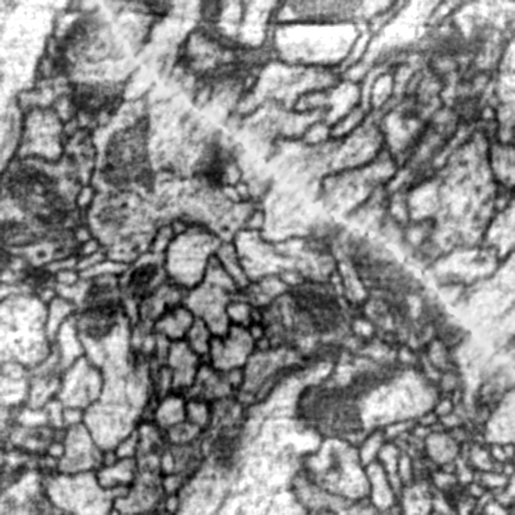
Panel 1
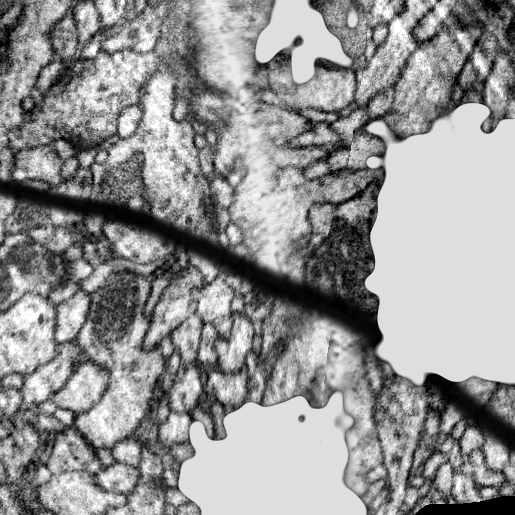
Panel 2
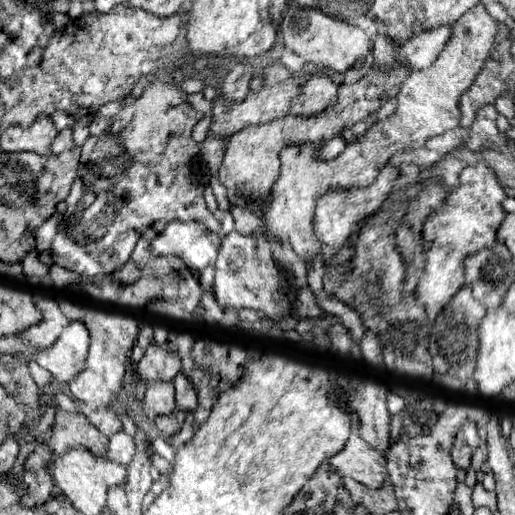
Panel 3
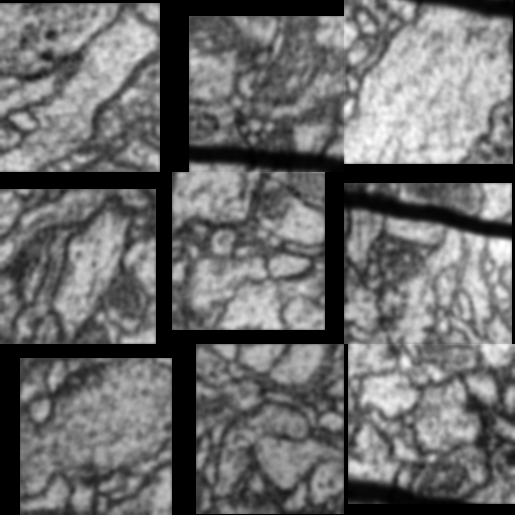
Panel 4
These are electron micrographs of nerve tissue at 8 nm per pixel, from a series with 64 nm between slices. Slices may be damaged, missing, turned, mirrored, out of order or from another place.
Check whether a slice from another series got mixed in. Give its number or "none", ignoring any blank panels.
none

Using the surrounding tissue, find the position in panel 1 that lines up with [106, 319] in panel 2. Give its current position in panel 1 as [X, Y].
[94, 315]

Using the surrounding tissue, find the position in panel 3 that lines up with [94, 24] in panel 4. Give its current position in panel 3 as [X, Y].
[455, 7]

